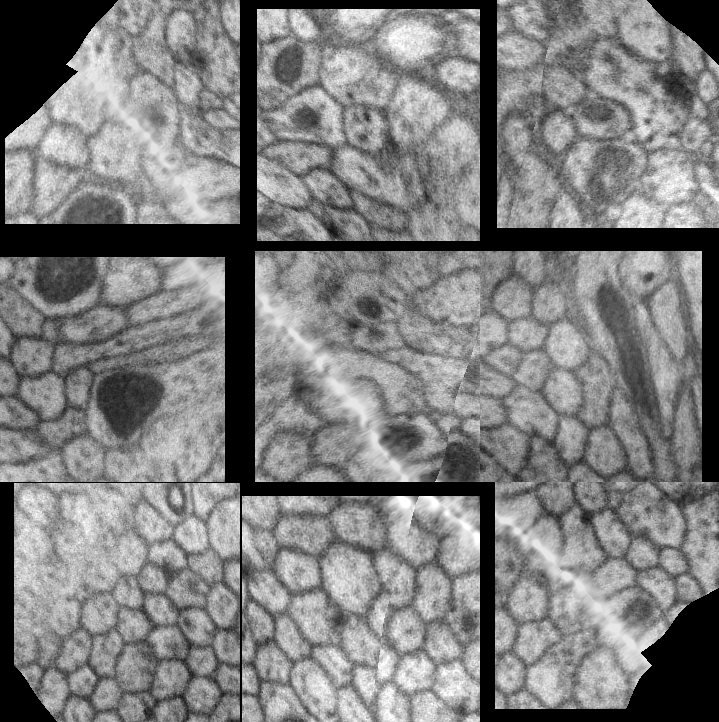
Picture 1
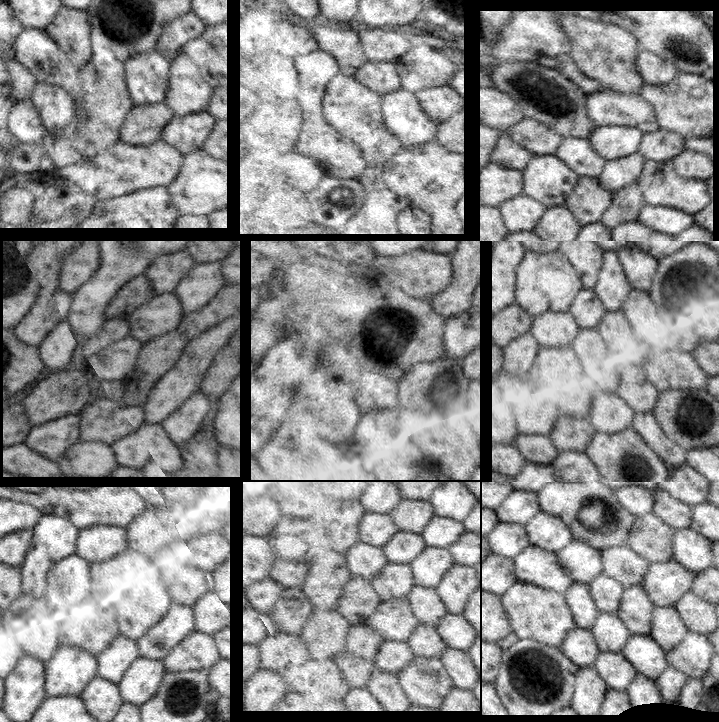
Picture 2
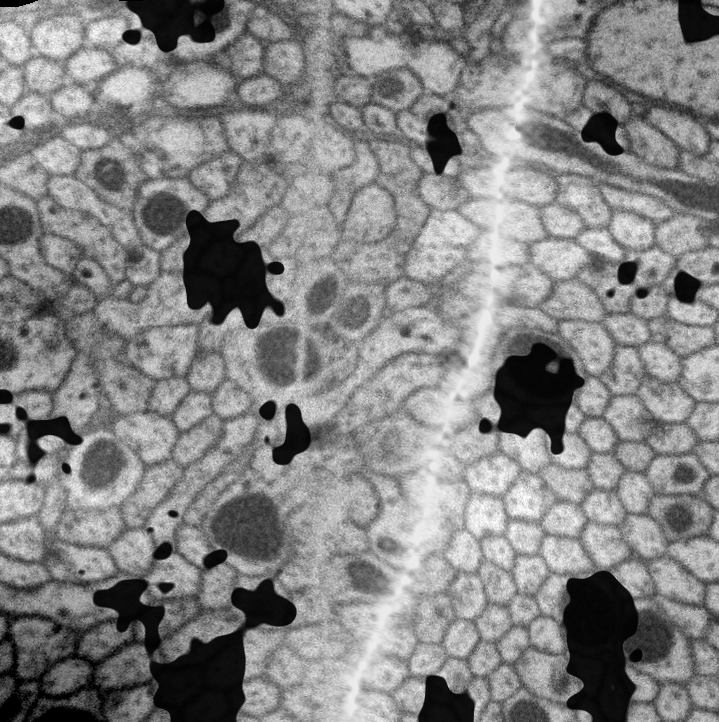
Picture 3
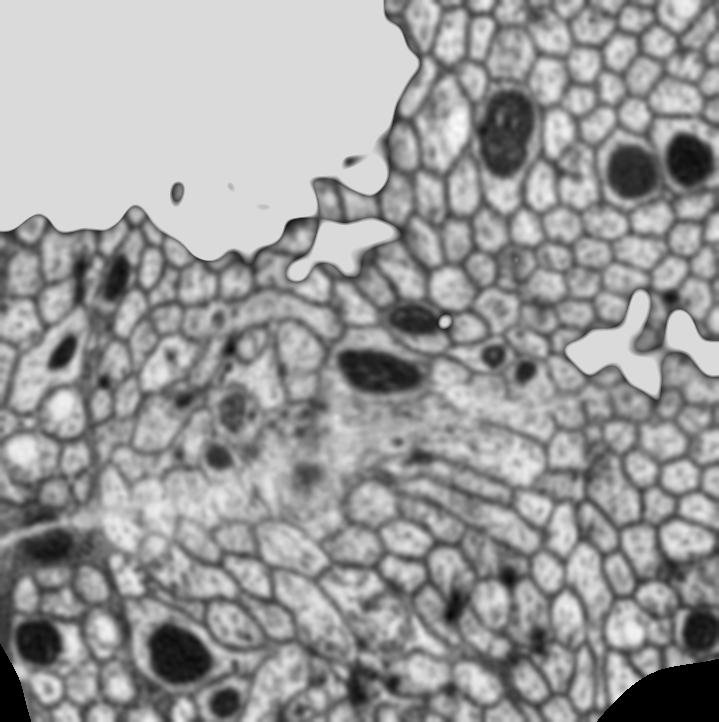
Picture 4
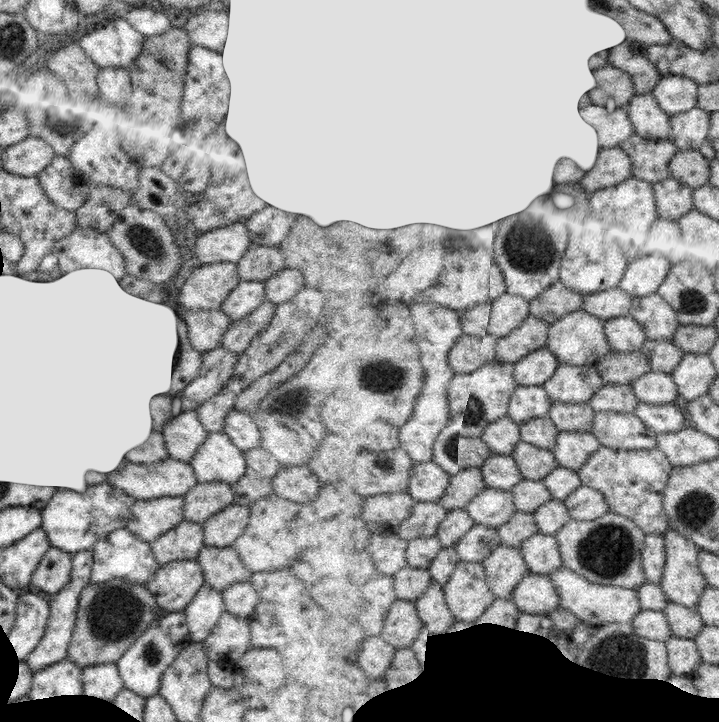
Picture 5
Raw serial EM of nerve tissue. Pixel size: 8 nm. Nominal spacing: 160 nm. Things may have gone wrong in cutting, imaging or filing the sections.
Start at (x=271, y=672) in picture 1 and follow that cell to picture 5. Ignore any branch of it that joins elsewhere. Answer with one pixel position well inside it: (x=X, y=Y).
(x=574, y=450)

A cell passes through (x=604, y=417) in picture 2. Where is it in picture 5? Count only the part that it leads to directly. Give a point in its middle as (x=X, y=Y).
(x=656, y=387)

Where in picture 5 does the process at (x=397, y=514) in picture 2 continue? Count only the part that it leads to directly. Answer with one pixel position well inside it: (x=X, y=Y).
(x=465, y=484)

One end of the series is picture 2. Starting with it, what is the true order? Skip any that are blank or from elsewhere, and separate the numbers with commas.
2, 4, 3, 1, 5

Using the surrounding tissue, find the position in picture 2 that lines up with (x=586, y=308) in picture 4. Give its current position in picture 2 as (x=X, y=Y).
(x=417, y=527)

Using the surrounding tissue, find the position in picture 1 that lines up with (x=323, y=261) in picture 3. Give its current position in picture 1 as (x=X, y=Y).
(x=403, y=290)

